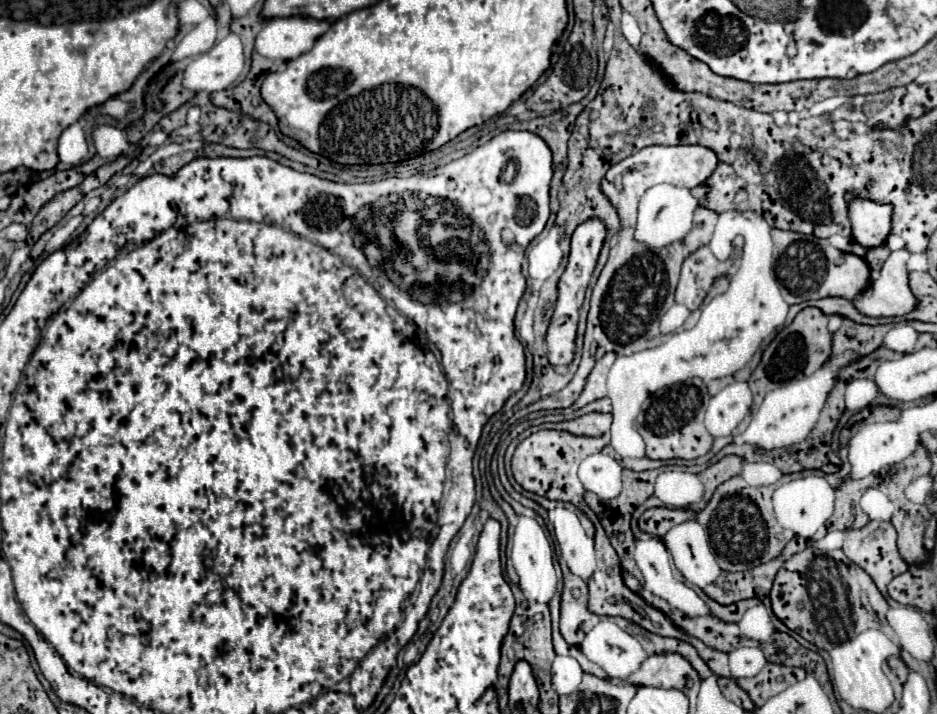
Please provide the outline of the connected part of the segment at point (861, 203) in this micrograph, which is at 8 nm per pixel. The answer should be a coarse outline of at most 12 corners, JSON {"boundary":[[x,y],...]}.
{"boundary":[[846,192],[848,218],[864,248],[884,244],[892,204]]}

